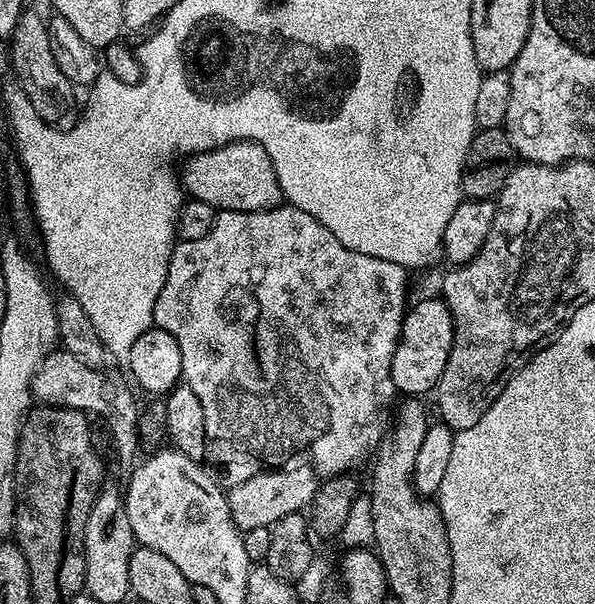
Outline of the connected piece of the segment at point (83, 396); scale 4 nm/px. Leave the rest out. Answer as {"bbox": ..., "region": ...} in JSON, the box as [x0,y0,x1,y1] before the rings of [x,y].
{"bbox":[33,351,140,475],"region":[[[54,351],[50,353],[33,376],[34,398],[45,405],[58,408],[80,409],[80,411],[103,419],[114,441],[123,475],[132,472],[137,462],[140,439],[137,431],[140,412],[130,387],[119,377],[105,375],[90,365],[85,365],[73,353]]]}

